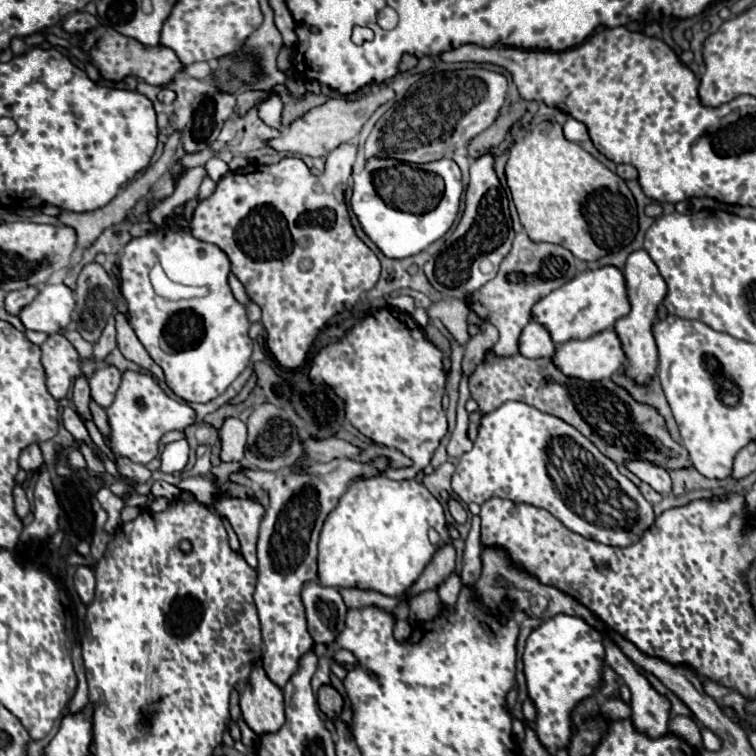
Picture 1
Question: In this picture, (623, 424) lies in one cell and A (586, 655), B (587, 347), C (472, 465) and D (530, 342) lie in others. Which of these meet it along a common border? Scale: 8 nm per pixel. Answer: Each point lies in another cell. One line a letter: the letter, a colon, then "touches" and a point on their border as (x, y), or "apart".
A: apart
B: touches (576, 376)
C: touches (549, 414)
D: touches (534, 358)

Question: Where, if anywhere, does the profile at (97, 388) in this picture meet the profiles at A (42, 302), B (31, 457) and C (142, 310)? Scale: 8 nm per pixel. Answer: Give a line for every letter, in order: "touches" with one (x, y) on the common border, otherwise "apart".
A: apart
B: apart
C: apart

